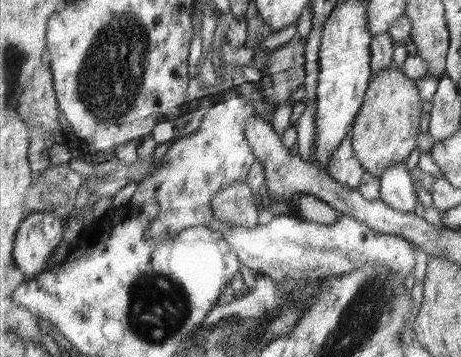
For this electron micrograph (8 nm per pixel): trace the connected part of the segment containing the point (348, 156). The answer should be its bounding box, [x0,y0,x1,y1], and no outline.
[328,137,366,189]

